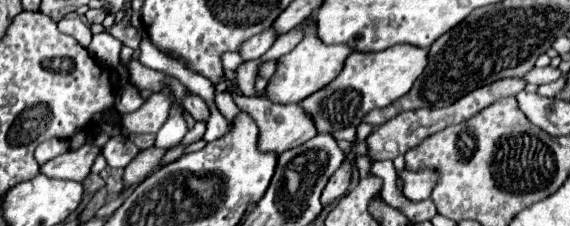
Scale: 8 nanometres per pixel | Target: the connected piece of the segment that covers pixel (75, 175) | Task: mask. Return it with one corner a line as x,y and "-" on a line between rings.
84,144
78,150
68,150
46,164
40,166
40,172
52,178
64,178
64,180
84,180
90,174
90,168
96,160
98,148

